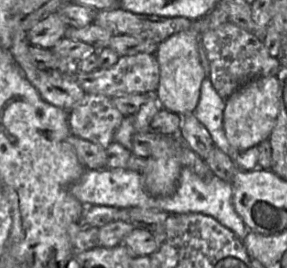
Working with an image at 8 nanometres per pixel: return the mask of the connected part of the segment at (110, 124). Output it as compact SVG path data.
M86 93L70 111L68 122L73 136L106 149L124 118L111 98Z

